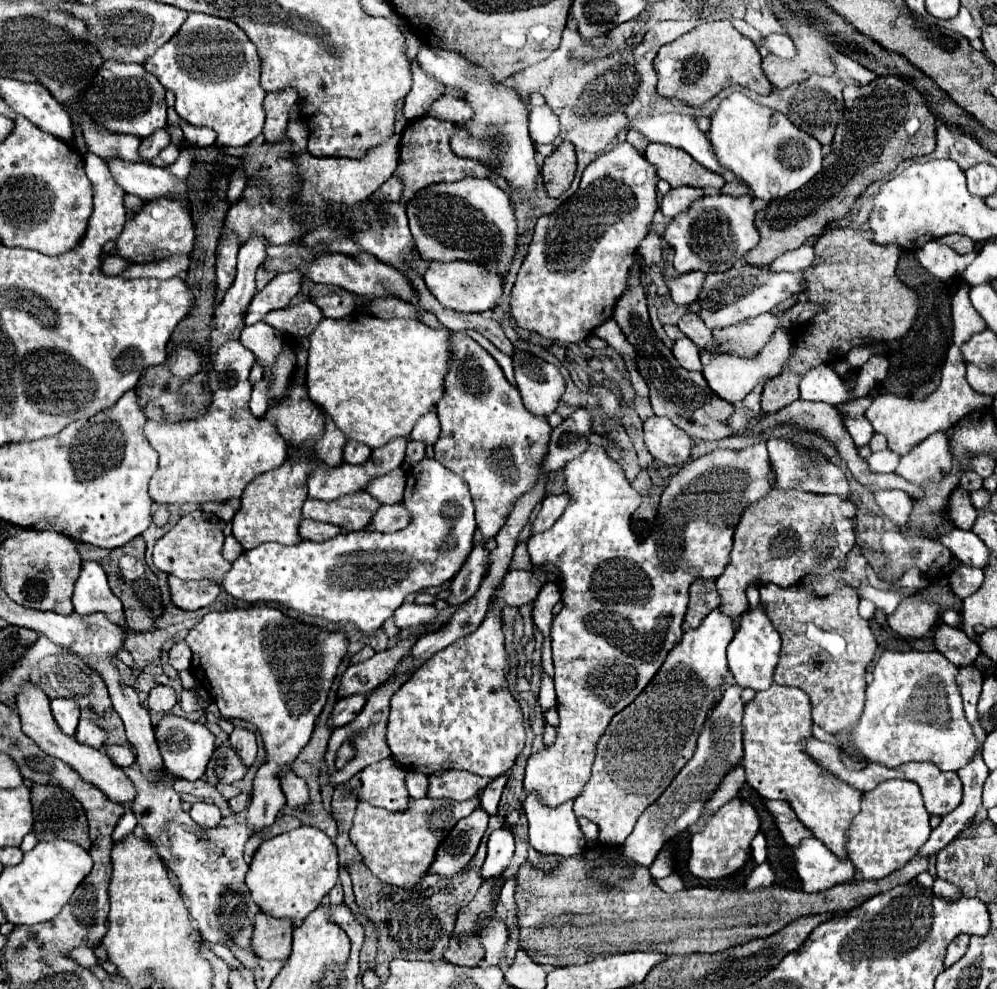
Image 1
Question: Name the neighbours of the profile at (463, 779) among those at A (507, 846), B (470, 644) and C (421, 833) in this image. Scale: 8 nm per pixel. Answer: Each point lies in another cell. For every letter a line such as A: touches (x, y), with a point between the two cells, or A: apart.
A: apart
B: touches (461, 770)
C: touches (451, 798)

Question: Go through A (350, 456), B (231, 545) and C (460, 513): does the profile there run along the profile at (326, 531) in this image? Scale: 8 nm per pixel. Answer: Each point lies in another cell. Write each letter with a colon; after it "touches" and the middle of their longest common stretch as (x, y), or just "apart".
A: apart
B: apart
C: touches (323, 540)

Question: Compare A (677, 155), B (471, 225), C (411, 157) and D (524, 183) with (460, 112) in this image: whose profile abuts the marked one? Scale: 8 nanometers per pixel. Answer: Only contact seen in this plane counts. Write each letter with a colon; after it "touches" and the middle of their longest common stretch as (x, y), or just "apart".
A: apart
B: apart
C: touches (440, 119)
D: touches (470, 110)

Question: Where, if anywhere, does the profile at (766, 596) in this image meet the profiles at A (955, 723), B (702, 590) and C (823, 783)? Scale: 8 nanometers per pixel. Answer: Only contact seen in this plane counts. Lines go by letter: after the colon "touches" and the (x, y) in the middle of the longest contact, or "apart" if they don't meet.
A: touches (859, 716)
B: apart
C: touches (803, 691)

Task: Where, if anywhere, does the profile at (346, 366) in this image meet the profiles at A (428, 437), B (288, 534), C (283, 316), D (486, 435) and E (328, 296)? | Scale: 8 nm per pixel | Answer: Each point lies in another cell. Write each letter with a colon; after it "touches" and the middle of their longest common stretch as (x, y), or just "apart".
A: touches (417, 420)
B: touches (335, 423)
C: touches (315, 326)
D: touches (446, 371)
E: touches (340, 317)

